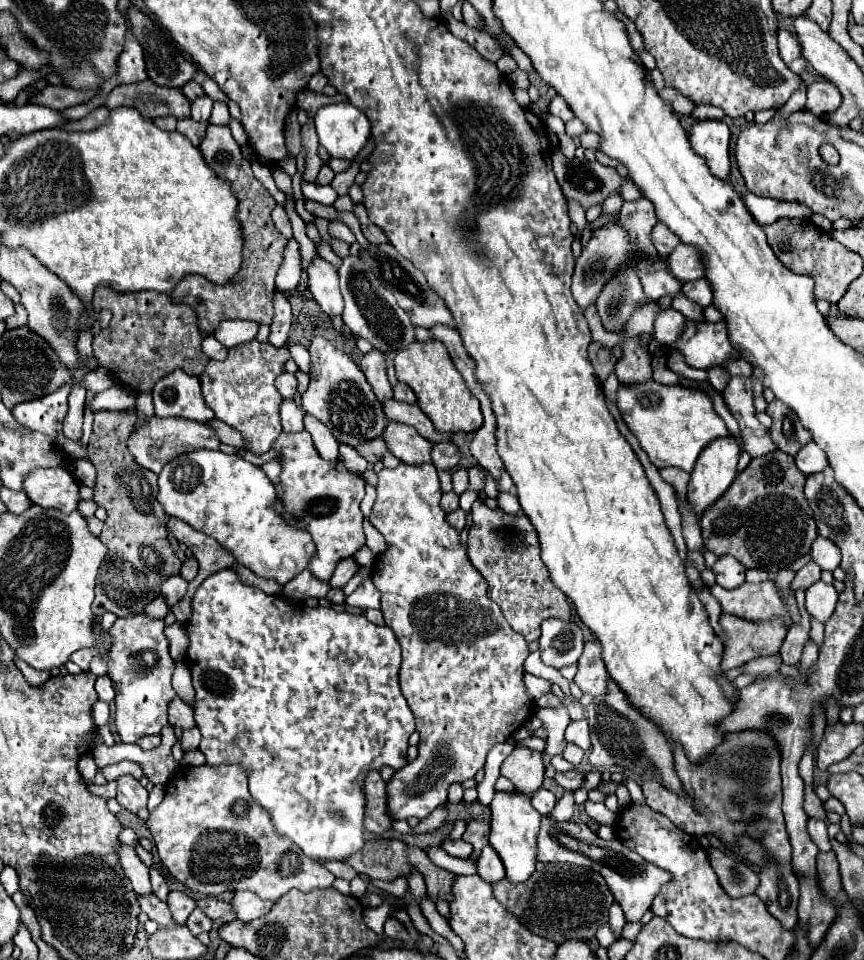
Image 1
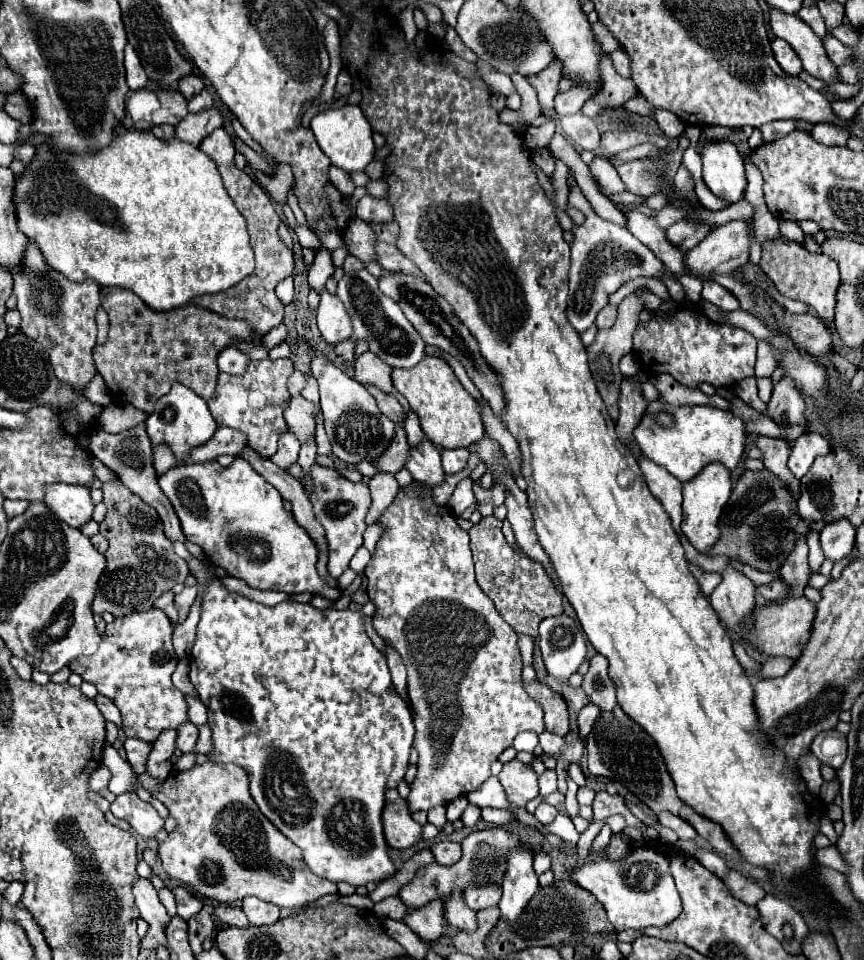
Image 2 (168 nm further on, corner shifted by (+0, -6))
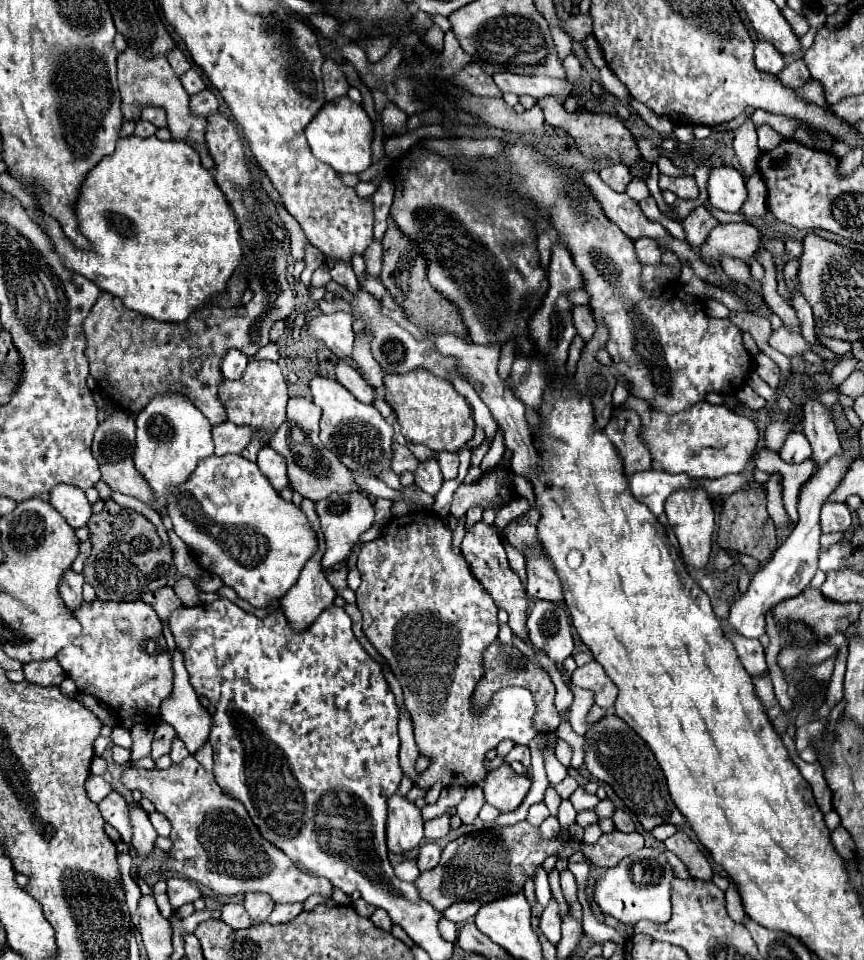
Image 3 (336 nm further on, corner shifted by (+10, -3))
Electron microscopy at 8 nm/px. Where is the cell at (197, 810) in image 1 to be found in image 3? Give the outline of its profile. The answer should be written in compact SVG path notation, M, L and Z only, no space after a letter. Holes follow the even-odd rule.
M189 755L183 763L171 765L169 769L141 769L135 765L129 765L123 769L121 783L127 789L137 789L147 797L157 811L161 811L171 821L171 841L173 847L167 851L165 865L171 871L181 873L183 877L201 883L209 889L213 889L217 895L245 895L245 893L269 893L275 903L303 903L309 895L321 893L331 895L333 885L323 877L313 877L303 873L295 867L295 863L273 843L269 843L265 837L261 837L259 829L255 829L255 823L251 821L247 809L241 805L241 801L227 795L215 781L213 771L205 771L201 763L193 755Z

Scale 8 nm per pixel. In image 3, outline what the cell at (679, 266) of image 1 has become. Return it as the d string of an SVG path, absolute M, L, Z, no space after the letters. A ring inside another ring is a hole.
M719 223L711 229L705 243L699 247L701 255L711 261L721 257L749 259L761 243L761 233L749 223Z

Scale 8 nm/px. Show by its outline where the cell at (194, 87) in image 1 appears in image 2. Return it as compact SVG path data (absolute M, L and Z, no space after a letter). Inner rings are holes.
M189 74L189 76L183 76L181 80L179 80L179 92L185 96L185 98L191 98L193 94L197 94L197 92L201 92L205 88L205 84L203 84L203 80L199 78L199 76L195 76L195 74Z

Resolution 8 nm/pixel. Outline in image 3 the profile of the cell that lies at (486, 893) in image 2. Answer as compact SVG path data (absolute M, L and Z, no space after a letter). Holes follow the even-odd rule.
M457 901L455 905L447 907L447 909L443 911L443 915L445 915L449 921L453 921L453 923L465 923L467 919L475 917L475 913L479 911L479 907L481 907L479 901Z

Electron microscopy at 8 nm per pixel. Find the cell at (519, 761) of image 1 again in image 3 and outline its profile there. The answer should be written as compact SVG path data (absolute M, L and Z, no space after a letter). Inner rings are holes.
M501 765L487 773L487 779L481 787L485 793L485 801L497 807L501 813L507 813L515 811L521 805L529 785L531 779L527 775L515 773L509 765Z

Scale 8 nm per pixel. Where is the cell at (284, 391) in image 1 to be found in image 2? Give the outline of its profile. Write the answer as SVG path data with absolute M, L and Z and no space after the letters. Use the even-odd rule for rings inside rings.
M303 396L291 398L289 408L285 410L285 422L287 422L287 430L293 432L301 444L315 438L315 426L317 426L315 414L317 412L319 408L311 404L309 400L305 400Z

